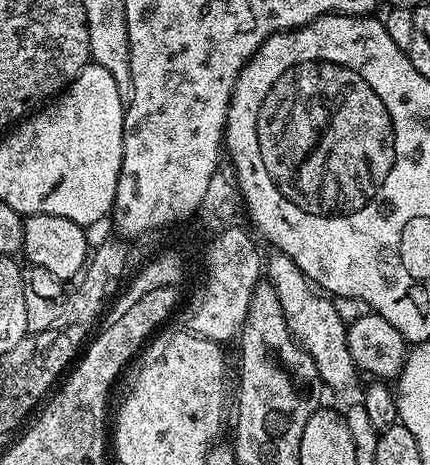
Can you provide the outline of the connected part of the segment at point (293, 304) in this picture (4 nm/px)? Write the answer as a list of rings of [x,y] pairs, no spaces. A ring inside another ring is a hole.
[[[273,251],[270,254],[263,261],[264,276],[279,295],[293,338],[307,351],[307,355],[311,355],[311,359],[315,359],[322,386],[329,388],[330,385],[333,389],[351,388],[359,378],[359,370],[351,359],[345,334],[347,326],[343,319],[339,319],[339,311],[335,311],[333,297],[319,291],[318,286],[310,281],[307,274],[286,253]]]

